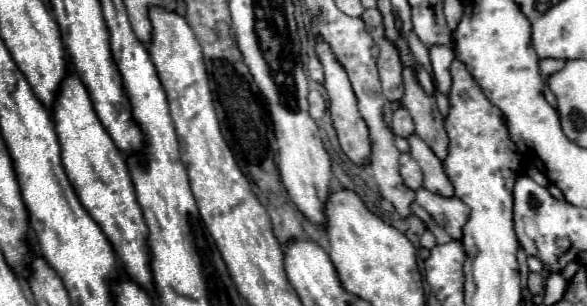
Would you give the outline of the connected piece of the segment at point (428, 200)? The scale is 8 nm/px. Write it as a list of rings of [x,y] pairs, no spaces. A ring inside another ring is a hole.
[[[426,188],[416,190],[416,202],[432,216],[433,222],[436,222],[440,228],[444,228],[454,240],[462,236],[462,226],[468,220],[468,206],[460,202],[456,196],[442,196],[434,194]]]

